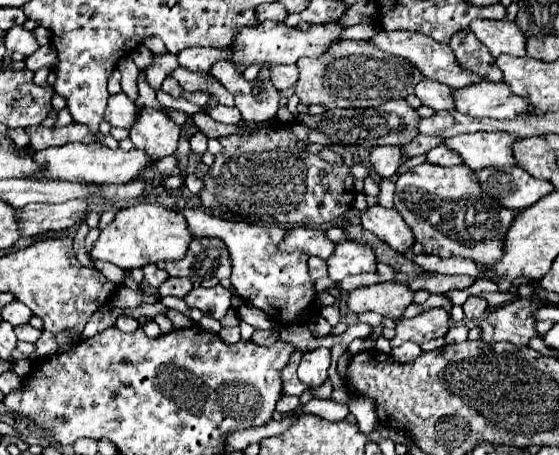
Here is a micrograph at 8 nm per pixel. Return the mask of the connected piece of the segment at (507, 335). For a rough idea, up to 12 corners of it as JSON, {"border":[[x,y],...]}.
{"border":[[533,286],[479,322],[485,342],[527,346],[537,336],[531,310],[541,306]]}

